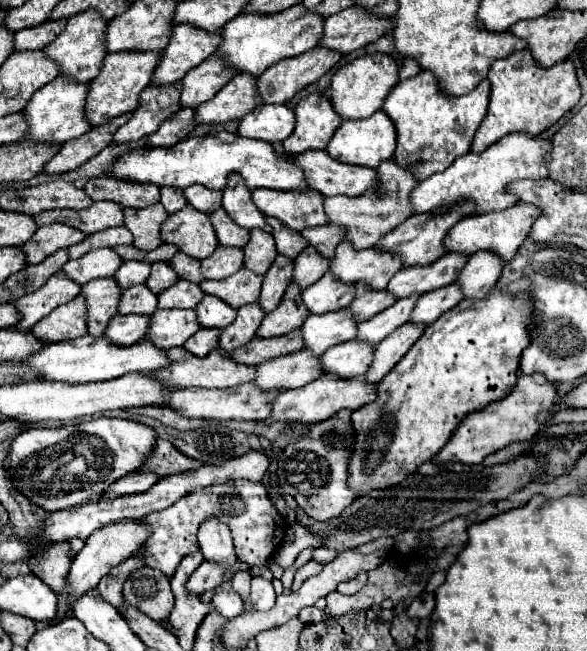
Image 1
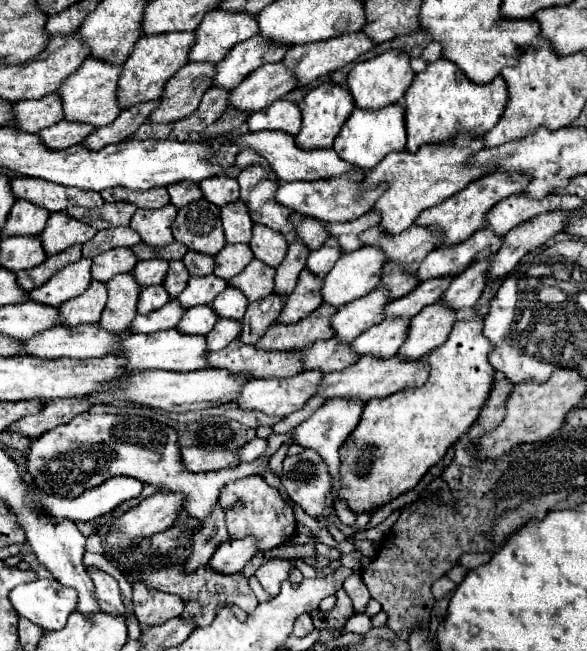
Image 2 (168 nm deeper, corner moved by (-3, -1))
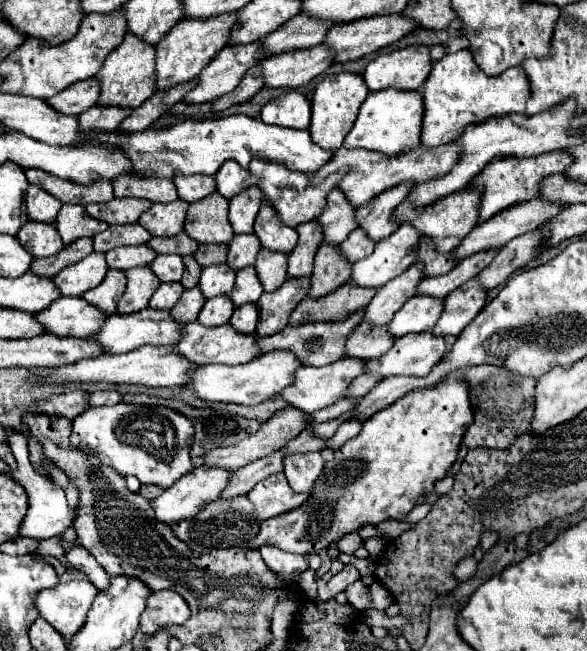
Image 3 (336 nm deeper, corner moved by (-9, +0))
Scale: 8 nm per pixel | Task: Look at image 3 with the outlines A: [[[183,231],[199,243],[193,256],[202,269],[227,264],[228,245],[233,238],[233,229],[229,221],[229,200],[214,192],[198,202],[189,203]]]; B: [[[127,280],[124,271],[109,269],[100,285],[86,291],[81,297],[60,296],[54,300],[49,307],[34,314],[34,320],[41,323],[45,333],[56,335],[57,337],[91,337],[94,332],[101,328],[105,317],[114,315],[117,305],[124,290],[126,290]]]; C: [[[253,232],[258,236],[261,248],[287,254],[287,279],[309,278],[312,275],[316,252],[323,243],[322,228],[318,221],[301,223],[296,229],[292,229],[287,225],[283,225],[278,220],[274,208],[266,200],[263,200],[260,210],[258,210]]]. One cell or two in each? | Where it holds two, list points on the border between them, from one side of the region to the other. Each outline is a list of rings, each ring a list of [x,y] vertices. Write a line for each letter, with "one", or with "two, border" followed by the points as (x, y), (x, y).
A: two, border (199, 244), (222, 243), (227, 245)
B: two, border (81, 298), (94, 306), (107, 315)
C: two, border (295, 229), (297, 233), (296, 244), (287, 254)

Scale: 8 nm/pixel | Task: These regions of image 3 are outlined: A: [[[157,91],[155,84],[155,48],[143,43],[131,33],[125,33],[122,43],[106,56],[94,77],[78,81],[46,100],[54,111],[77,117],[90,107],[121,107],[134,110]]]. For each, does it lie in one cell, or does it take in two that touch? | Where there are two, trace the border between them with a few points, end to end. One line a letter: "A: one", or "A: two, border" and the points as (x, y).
A: two, border (95, 76), (98, 84), (97, 105)

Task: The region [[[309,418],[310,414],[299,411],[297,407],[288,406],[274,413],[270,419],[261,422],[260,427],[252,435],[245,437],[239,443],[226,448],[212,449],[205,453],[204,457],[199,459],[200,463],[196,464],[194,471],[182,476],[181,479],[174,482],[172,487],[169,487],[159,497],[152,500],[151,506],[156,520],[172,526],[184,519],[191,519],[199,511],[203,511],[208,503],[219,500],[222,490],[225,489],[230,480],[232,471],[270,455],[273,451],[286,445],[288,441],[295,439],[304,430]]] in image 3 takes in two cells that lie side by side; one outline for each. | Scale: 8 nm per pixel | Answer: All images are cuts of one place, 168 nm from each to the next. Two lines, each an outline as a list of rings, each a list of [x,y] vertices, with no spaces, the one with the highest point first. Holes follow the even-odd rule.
[[[288,406],[274,413],[270,419],[261,422],[260,427],[252,435],[245,437],[239,443],[226,448],[216,448],[208,451],[208,453],[203,455],[203,458],[199,459],[199,464],[207,468],[217,467],[231,472],[240,467],[245,467],[248,463],[270,455],[273,451],[286,445],[288,441],[295,439],[304,430],[309,418],[310,414],[299,411],[297,407]]]
[[[196,464],[194,471],[182,476],[181,479],[174,482],[172,487],[169,487],[159,497],[152,500],[151,506],[156,520],[165,525],[172,526],[174,523],[179,523],[179,521],[183,521],[184,519],[191,519],[199,511],[203,511],[208,503],[219,500],[222,490],[225,489],[230,480],[230,476],[231,471],[217,467],[207,468]]]

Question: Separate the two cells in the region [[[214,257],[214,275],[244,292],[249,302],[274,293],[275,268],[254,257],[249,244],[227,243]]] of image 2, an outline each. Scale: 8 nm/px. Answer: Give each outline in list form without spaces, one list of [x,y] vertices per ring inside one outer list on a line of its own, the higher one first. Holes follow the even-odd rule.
[[[227,243],[222,251],[213,257],[214,275],[227,281],[244,271],[246,265],[255,258],[249,244],[245,243]]]
[[[252,259],[244,271],[228,280],[228,284],[244,292],[249,302],[262,300],[265,296],[274,293],[275,268],[263,264],[260,260]]]

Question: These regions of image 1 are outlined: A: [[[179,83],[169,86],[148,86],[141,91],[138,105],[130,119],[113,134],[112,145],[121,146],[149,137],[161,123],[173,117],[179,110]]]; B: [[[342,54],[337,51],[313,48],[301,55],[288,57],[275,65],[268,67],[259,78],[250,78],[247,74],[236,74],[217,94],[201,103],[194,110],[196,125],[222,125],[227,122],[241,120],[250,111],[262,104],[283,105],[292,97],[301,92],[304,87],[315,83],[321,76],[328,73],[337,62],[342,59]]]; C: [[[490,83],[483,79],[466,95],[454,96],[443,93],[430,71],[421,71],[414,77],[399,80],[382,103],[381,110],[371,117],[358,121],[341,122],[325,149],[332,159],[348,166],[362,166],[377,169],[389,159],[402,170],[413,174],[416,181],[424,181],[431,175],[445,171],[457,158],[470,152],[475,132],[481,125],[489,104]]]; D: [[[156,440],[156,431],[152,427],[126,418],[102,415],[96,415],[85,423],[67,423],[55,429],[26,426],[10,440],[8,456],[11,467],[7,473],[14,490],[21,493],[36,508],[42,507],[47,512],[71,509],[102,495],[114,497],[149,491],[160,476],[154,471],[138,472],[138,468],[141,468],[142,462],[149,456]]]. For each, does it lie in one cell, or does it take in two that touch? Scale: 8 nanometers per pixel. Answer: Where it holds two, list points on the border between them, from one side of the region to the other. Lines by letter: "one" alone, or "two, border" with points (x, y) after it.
A: one
B: two, border (256, 78), (254, 85), (257, 96), (262, 103)
C: two, border (380, 111), (393, 125), (395, 146), (392, 157)
D: two, border (137, 472), (128, 472), (121, 476), (103, 494)

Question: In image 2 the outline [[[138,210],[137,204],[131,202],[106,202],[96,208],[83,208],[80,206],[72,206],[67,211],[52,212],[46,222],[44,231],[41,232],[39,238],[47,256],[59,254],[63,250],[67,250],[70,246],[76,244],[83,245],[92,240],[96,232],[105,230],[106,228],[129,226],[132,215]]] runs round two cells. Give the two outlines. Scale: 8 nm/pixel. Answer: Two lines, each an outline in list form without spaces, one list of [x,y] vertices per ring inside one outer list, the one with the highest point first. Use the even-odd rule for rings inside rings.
[[[106,202],[96,208],[83,208],[72,206],[67,210],[69,216],[89,224],[94,228],[105,230],[106,228],[129,226],[132,215],[138,210],[137,204],[131,202]]]
[[[67,211],[52,212],[39,238],[47,256],[59,254],[76,244],[83,245],[99,232],[80,220],[69,216]]]

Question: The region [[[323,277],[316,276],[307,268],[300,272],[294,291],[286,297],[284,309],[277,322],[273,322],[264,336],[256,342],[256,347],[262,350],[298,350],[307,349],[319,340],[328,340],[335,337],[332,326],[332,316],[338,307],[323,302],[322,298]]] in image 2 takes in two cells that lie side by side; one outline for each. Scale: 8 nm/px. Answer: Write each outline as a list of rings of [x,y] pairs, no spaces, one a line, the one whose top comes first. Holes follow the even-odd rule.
[[[308,267],[304,268],[294,291],[286,297],[284,309],[277,321],[292,324],[312,314],[323,303],[322,287],[323,277],[316,276]]]
[[[323,302],[302,320],[292,324],[273,322],[255,346],[262,350],[294,351],[307,349],[316,341],[335,337],[331,319],[336,311],[338,307]]]

